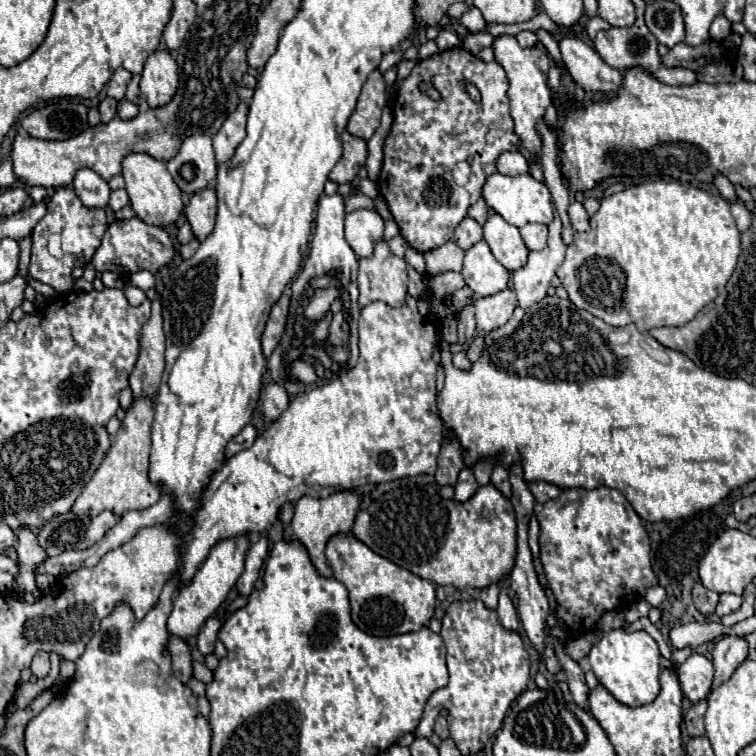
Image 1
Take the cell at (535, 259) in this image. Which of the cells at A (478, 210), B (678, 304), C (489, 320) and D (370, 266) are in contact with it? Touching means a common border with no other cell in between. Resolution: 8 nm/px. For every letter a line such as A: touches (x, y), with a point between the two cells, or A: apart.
A: apart
B: touches (562, 261)
C: touches (516, 296)
D: apart

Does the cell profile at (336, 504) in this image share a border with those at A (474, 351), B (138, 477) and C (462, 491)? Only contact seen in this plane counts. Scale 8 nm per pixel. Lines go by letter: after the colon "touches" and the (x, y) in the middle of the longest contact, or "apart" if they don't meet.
A: apart
B: apart
C: apart

